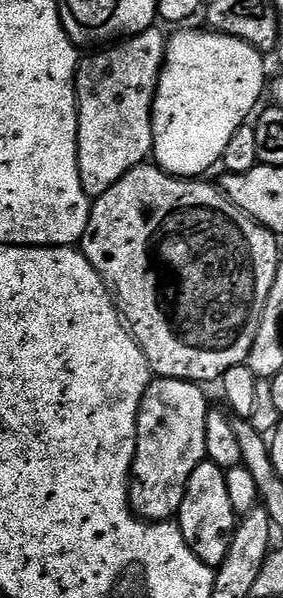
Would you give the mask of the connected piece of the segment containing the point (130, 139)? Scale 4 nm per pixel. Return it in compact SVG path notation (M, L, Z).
M154 26L143 30L138 36L130 36L104 50L94 51L97 52L94 56L80 61L77 69L77 165L83 190L90 198L111 190L123 174L150 159L153 151L153 99L161 68L165 65L167 43L166 33L161 33L159 28Z

